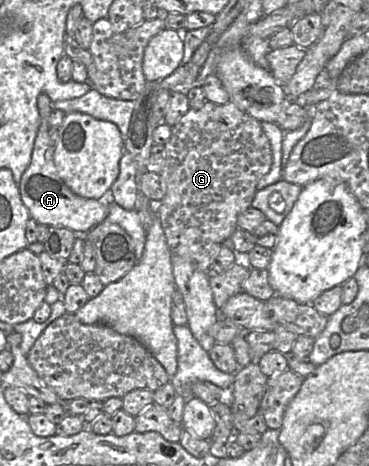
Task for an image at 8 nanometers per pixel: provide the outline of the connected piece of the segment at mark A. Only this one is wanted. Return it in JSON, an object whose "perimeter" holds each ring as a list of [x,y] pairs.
{"perimeter":[[[46,93],[38,97],[40,124],[35,138],[31,162],[18,183],[21,199],[29,210],[30,216],[40,225],[65,227],[77,234],[83,234],[105,221],[112,202],[107,197],[89,199],[75,194],[61,179],[54,163],[54,144],[48,135],[49,115],[52,101]]]}

